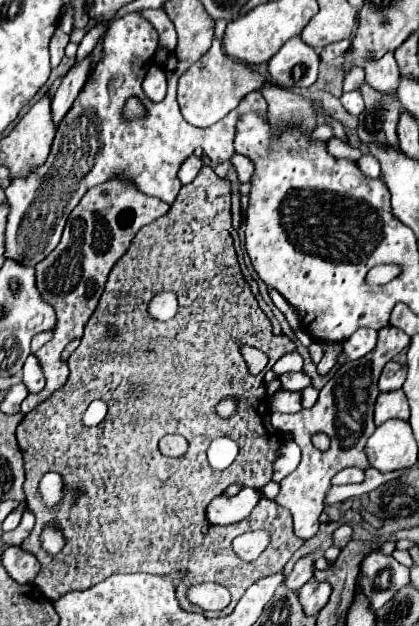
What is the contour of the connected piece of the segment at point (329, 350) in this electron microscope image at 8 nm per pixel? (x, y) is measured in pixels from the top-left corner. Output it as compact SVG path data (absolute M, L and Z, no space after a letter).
M312 339L312 343L320 345L324 351L324 357L318 363L318 373L328 373L336 365L338 357L342 355L342 345L334 341L316 341L316 339Z

